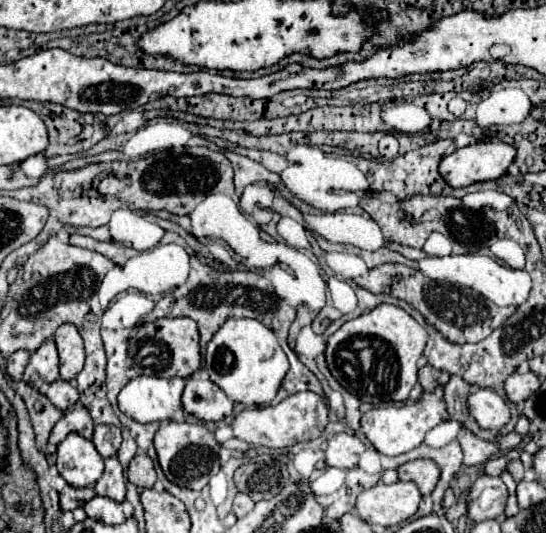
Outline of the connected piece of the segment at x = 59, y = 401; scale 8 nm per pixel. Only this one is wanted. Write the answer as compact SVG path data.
M63 379L53 381L53 383L49 385L49 389L47 389L45 395L47 395L47 399L49 399L55 407L59 407L61 411L67 411L67 409L79 399L77 389L75 389L71 383L63 381Z

